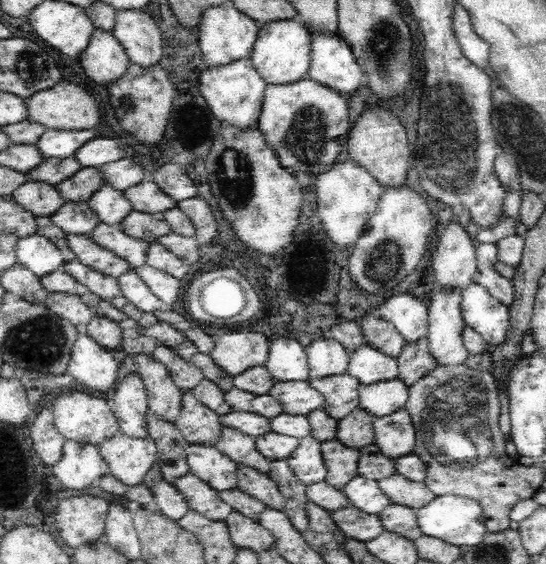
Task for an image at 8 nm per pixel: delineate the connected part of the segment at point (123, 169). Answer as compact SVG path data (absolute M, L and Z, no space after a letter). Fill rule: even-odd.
M130 157L99 165L99 169L101 169L102 178L106 178L105 183L122 192L149 177L144 168Z

